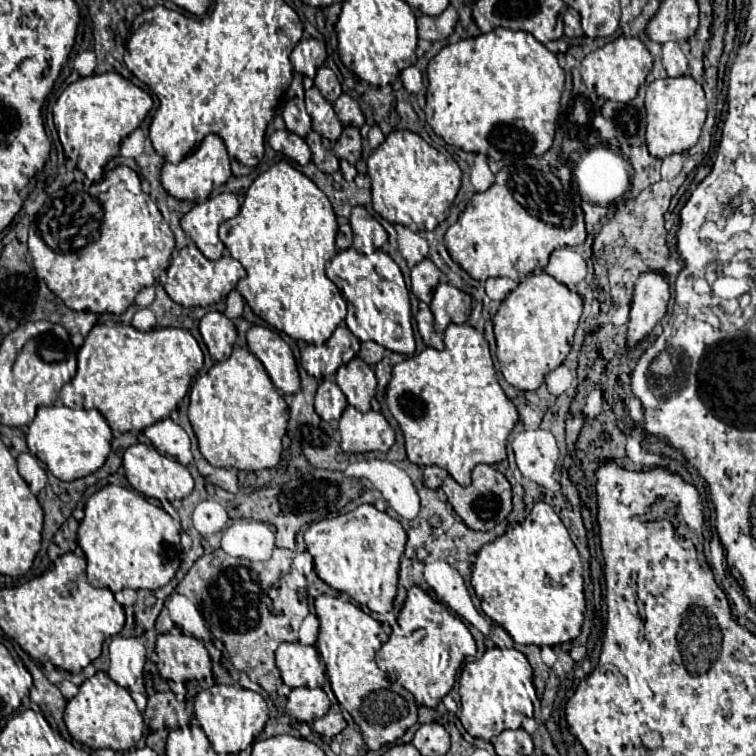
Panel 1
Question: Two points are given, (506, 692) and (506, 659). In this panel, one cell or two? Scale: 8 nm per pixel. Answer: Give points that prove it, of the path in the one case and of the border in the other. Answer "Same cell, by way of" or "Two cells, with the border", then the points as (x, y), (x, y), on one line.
Same cell, by way of (500, 676)

